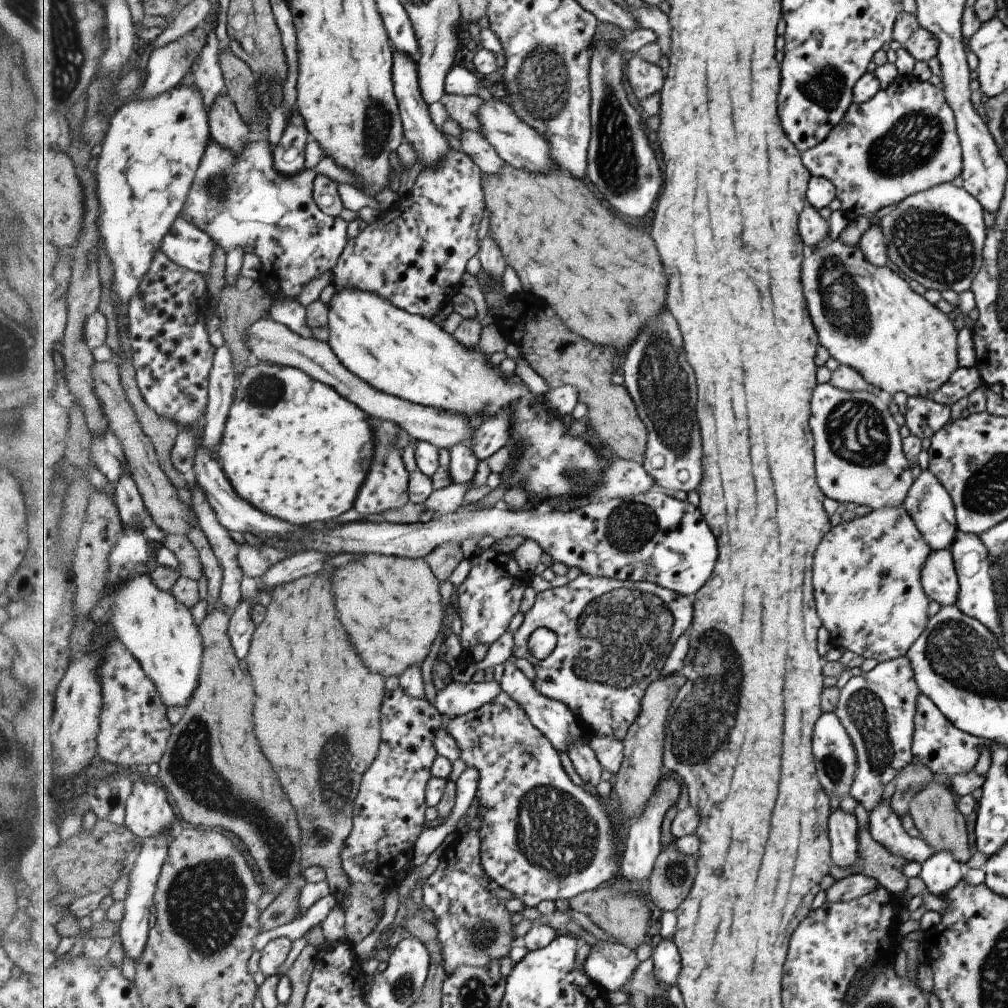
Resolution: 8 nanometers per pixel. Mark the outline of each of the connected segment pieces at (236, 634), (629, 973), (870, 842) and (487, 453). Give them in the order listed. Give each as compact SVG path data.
M253 600L242 601L231 621L230 634L234 646L237 647L238 656L242 660L250 654L252 640L254 640L254 634L256 634L256 624L252 620L254 618L254 614L252 614L254 606L256 606L256 603L253 603Z
M598 940L584 966L589 978L601 984L606 991L626 990L626 984L640 966L638 952L620 943Z
M866 824L858 829L858 858L850 868L842 868L837 864L830 867L830 874L836 881L854 876L854 874L863 874L876 880L879 885L888 892L900 898L906 890L908 877L903 873L904 866L908 863L902 856L890 854L884 846L880 846L872 834L870 826Z
M506 410L500 412L496 416L492 416L490 420L485 421L477 430L476 436L469 443L476 452L478 460L483 461L492 458L498 450L502 450L504 446L510 445L510 438L512 438L512 416L514 410Z

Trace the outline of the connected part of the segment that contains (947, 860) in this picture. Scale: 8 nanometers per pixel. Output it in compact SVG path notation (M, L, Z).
M936 852L924 862L920 878L927 886L926 890L934 896L945 897L965 875L965 866L960 864L952 852Z

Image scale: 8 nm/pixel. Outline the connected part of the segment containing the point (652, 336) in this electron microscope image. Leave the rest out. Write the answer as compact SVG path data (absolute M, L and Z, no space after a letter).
M666 312L662 318L650 320L650 326L646 328L646 334L642 334L642 338L638 340L638 346L630 350L626 368L623 370L626 370L626 376L624 376L626 388L633 394L641 420L646 422L650 430L650 442L644 464L646 470L654 476L657 488L668 490L668 492L698 491L706 472L704 470L704 438L702 438L702 428L700 428L700 418L698 418L698 382L696 382L696 372L692 364L688 362L680 324L672 312Z

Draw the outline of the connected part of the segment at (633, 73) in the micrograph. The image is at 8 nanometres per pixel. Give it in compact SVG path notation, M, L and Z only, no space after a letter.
M639 54L628 62L628 76L630 83L639 99L652 98L654 94L662 92L666 84L666 72L654 63L648 62Z

